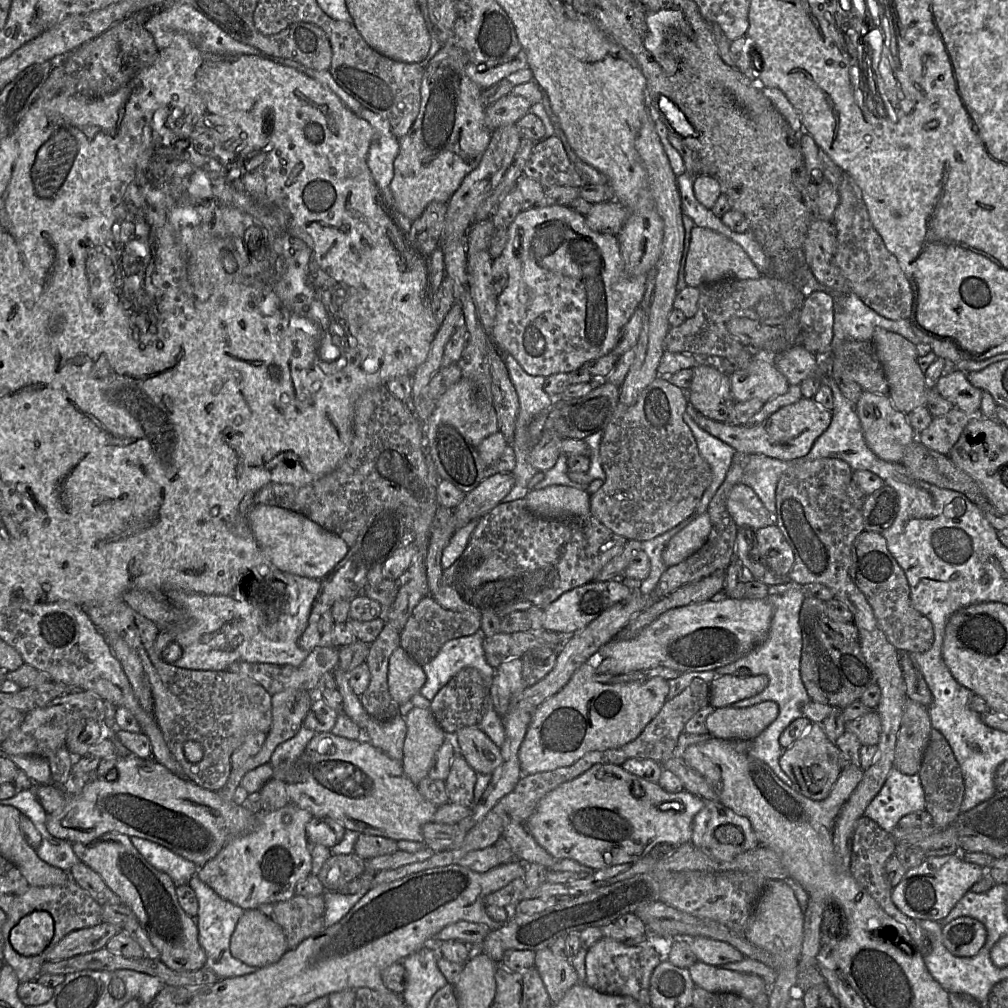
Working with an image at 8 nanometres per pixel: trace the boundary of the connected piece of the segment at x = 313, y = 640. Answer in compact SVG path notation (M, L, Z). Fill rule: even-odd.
M315 601L308 626L298 642L300 648L310 652L317 647L335 647L331 634L334 625L331 609L332 606Z

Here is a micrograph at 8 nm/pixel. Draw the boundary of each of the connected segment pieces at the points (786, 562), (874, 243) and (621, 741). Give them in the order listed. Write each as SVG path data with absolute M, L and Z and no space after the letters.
M776 525L755 531L754 555L768 569L780 576L788 576L794 565L794 553Z
M844 171L838 193L839 203L831 221L837 230L834 261L847 280L849 291L887 319L911 318L913 296L910 283L902 272L897 258L888 251L881 236L873 227L860 187Z
M597 659L583 663L556 694L536 707L518 751L522 775L551 771L575 763L586 753L615 749L636 739L667 701L668 681L654 677L646 681L609 684L594 680Z

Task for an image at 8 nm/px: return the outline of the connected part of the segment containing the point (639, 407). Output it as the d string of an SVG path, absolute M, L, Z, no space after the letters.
M657 376L632 405L618 402L600 443L605 483L591 495L591 514L604 526L627 540L647 541L676 527L691 516L712 482L712 470L701 456L683 415L689 404L687 392Z

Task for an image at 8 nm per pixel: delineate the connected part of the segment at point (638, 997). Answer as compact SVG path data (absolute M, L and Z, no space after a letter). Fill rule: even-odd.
M603 936L585 955L584 984L604 994L631 996L640 1004L649 1005L650 977L662 960L663 958L647 943L628 946Z

